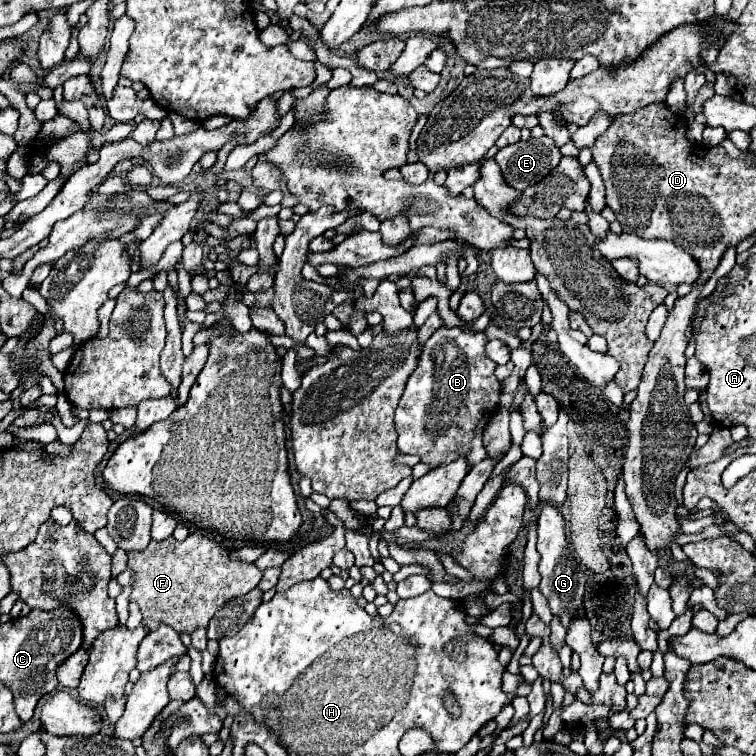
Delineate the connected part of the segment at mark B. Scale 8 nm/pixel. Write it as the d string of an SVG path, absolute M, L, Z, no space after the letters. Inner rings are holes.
M442 326L428 338L428 342L422 348L420 364L412 372L412 376L406 384L406 390L400 398L400 404L396 408L396 416L394 416L400 452L420 456L420 462L428 464L430 468L454 462L460 456L468 458L468 464L474 466L474 464L478 464L478 460L484 460L488 456L488 452L482 444L482 432L484 432L486 424L490 422L492 414L496 412L496 406L498 406L496 402L500 396L500 382L494 376L496 364L484 352L486 342L488 342L488 338L484 332L464 330L460 326L454 326L454 328ZM456 440L464 440L464 446L460 450L462 454L458 454L458 456L454 456Z

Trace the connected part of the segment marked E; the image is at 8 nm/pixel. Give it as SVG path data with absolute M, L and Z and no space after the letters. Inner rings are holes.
M548 136L532 138L528 142L510 144L494 156L494 160L502 168L504 180L518 190L524 190L532 184L538 184L550 170L554 170L560 162L562 154L554 146L554 140Z

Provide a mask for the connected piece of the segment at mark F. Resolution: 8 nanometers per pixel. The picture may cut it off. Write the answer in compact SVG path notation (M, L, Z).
M200 532L190 534L184 542L178 542L172 536L162 540L162 542L152 540L148 544L148 548L142 552L128 552L128 568L132 568L132 572L134 572L130 602L136 602L140 612L144 608L142 622L150 630L158 628L158 624L168 624L176 632L186 630L190 634L200 626L208 626L212 614L224 604L224 600L230 600L230 598L236 598L240 594L250 592L262 580L262 570L258 570L254 564L230 560L230 548L226 548L218 540L208 538L206 534L200 534Z

